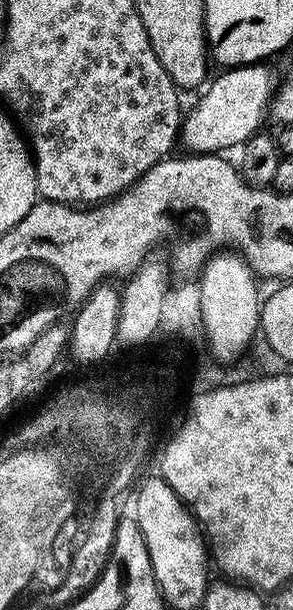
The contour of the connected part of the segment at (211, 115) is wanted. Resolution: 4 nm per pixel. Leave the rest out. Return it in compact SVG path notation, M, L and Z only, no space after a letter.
M267 63L246 64L243 67L229 67L227 70L221 71L221 76L216 81L213 79L207 85L208 93L193 106L187 109L186 115L182 120L182 127L179 139L184 140L184 144L189 153L195 155L213 155L223 153L223 148L232 148L242 146L251 136L261 131L266 113L269 111L270 101L274 96L274 82L272 84L272 76L268 73Z

